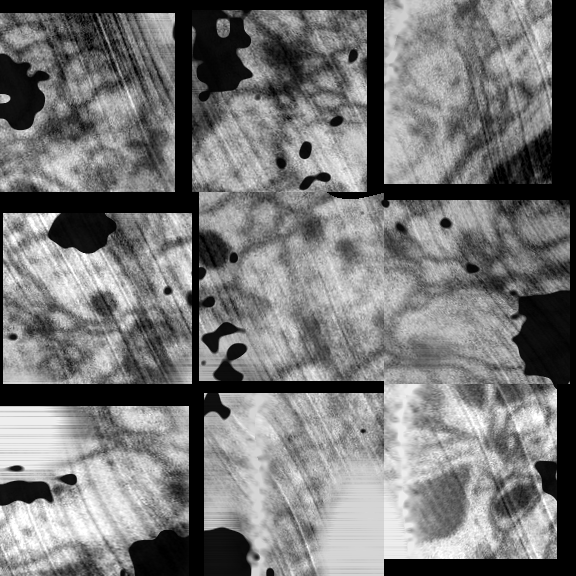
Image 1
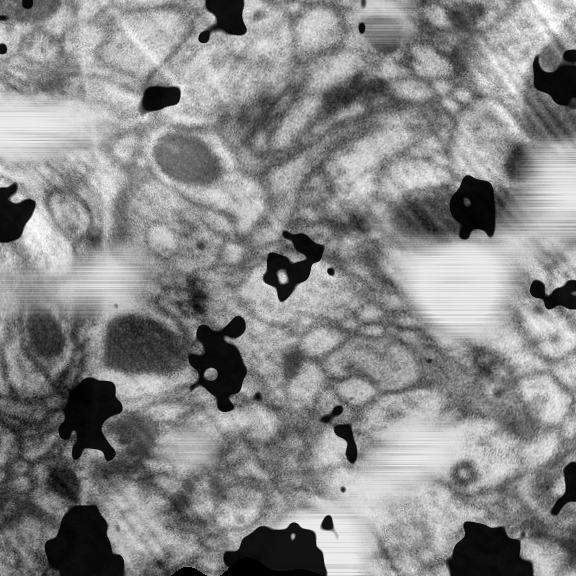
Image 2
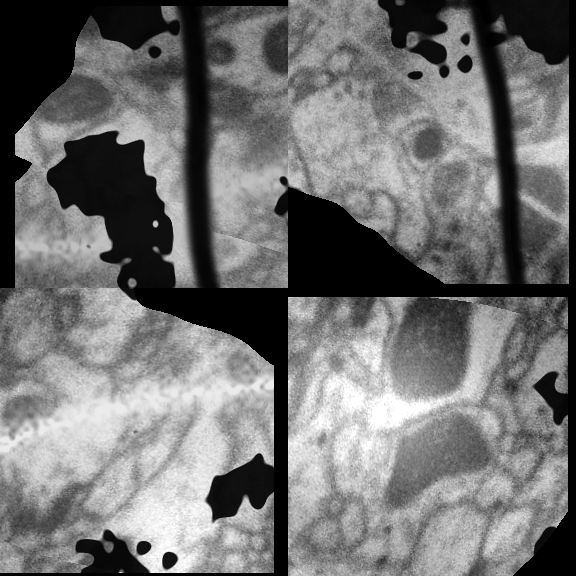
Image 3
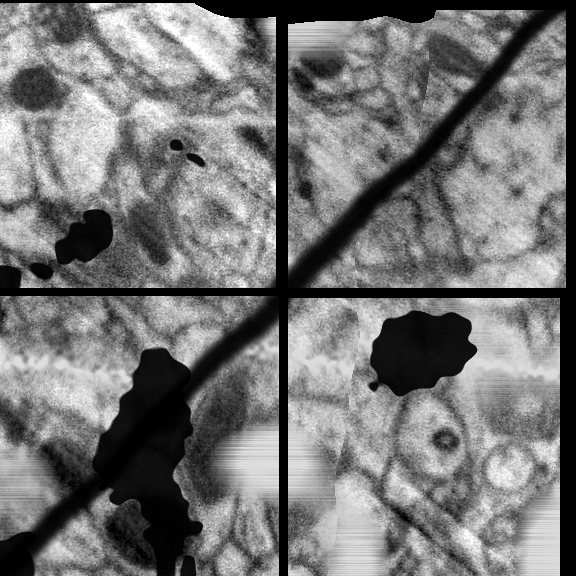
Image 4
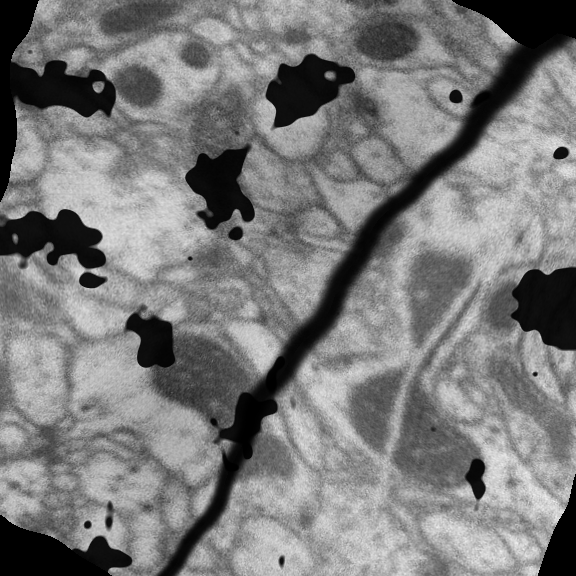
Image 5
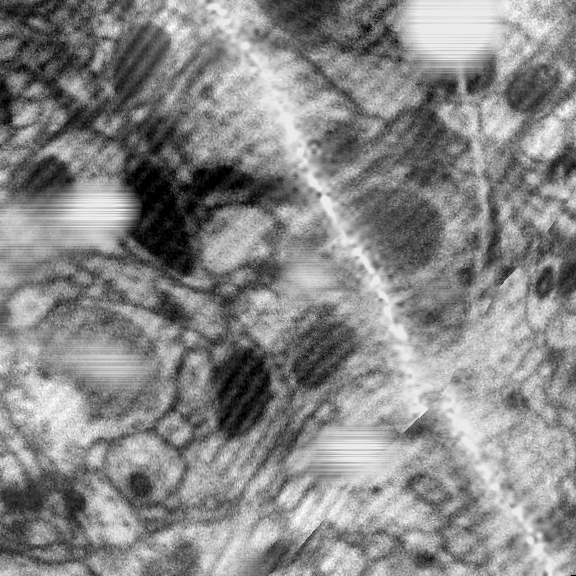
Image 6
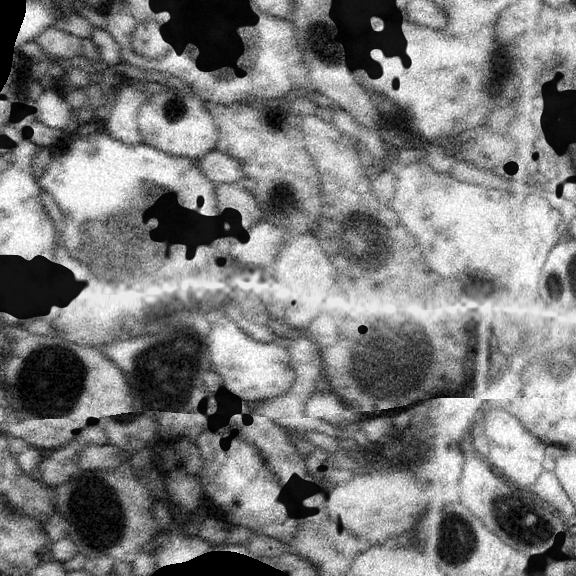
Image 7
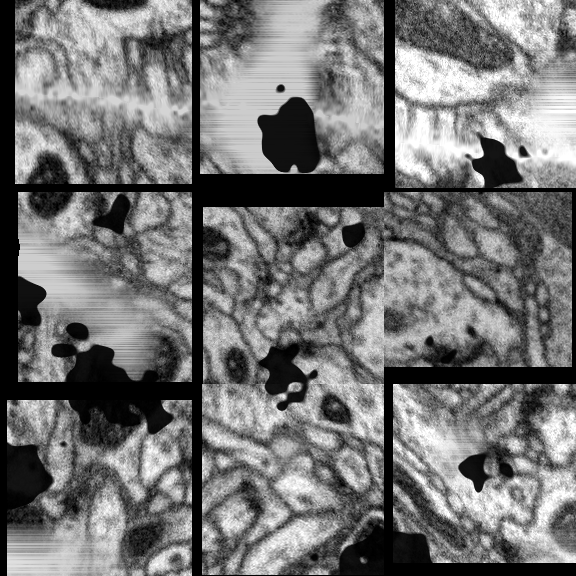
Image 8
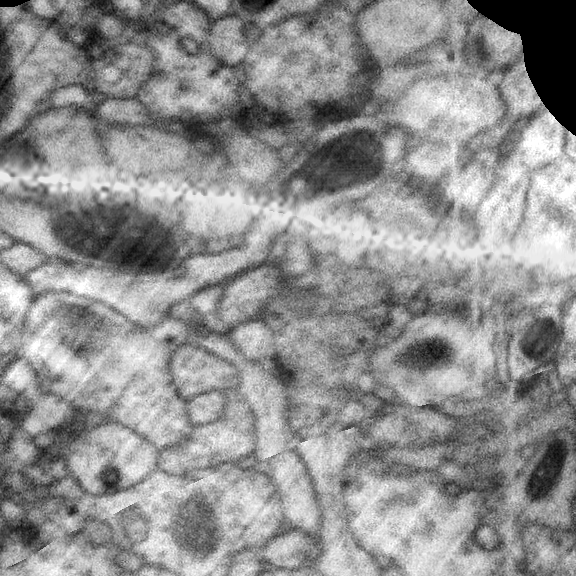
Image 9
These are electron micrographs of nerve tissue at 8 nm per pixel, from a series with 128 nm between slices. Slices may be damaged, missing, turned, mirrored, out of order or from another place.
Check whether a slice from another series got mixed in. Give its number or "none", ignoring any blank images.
8

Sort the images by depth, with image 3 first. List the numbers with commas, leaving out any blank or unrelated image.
3, 5, 1, 2, 9, 4, 7, 6

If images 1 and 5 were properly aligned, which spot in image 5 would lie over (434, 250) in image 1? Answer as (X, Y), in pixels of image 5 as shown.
(249, 328)

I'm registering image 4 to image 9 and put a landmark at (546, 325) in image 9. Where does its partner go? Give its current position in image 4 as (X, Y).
(309, 56)

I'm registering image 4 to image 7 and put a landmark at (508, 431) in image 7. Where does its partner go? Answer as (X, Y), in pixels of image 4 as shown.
(154, 50)

